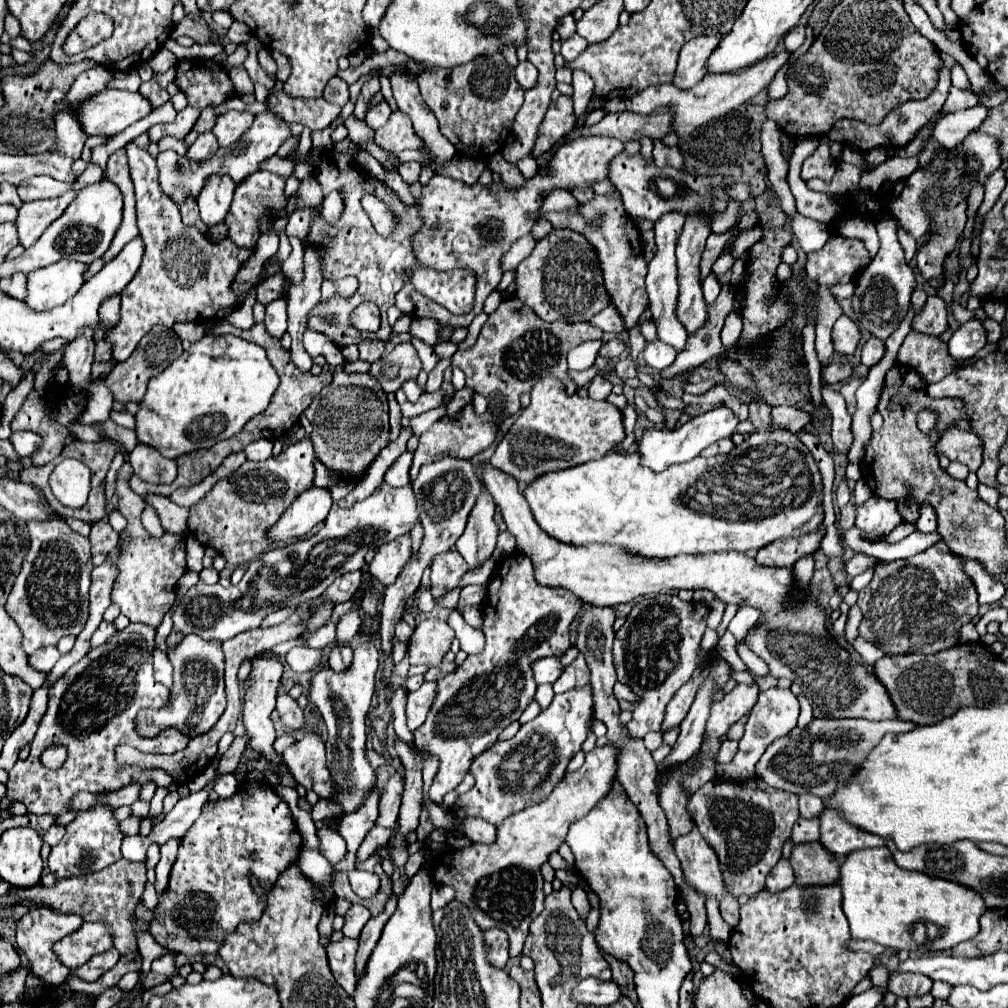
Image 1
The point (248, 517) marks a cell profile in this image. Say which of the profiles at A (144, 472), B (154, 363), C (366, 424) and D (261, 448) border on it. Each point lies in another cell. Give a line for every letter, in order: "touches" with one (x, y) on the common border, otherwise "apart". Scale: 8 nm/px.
A: apart
B: apart
C: touches (313, 448)
D: touches (259, 460)

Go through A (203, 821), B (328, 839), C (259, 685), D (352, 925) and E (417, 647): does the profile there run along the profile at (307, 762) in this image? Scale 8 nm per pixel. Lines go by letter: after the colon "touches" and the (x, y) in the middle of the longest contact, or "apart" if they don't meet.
A: apart
B: apart
C: touches (283, 761)
D: apart
E: apart

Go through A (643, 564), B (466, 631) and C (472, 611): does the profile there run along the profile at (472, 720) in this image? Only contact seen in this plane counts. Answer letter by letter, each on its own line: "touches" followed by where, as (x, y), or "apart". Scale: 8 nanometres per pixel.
A: touches (545, 585)
B: touches (483, 645)
C: touches (481, 616)

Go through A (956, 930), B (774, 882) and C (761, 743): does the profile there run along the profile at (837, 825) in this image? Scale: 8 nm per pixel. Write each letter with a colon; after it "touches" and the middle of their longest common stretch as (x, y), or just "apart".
A: touches (862, 849)
B: apart
C: apart

